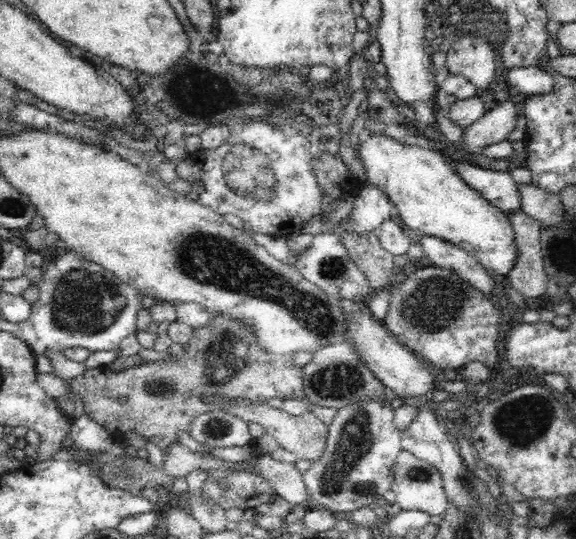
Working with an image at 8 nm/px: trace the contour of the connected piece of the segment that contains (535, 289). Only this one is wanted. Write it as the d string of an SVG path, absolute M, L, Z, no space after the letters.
M521 210L507 215L517 245L517 258L507 277L524 299L541 296L548 283L540 249L541 223Z

